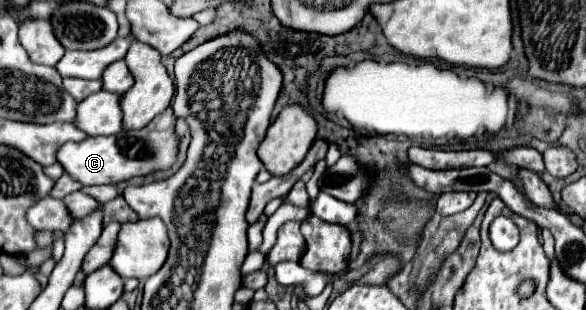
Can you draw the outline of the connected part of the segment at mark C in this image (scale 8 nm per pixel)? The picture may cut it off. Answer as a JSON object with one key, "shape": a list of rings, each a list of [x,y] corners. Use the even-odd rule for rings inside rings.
{"shape":[[[167,107],[159,117],[155,117],[147,129],[139,131],[121,131],[107,137],[89,137],[81,143],[65,143],[57,151],[59,163],[65,171],[83,185],[107,185],[121,183],[133,177],[145,177],[155,171],[167,171],[177,161],[179,137],[175,133],[175,115]]]}

